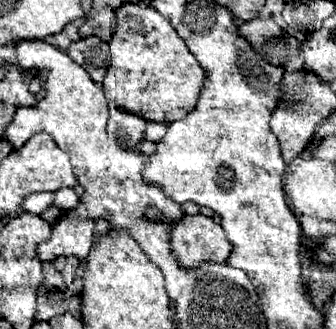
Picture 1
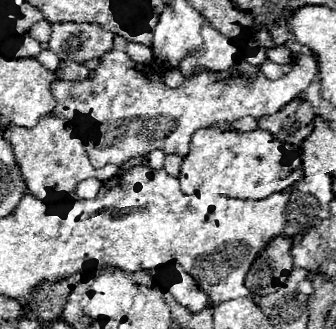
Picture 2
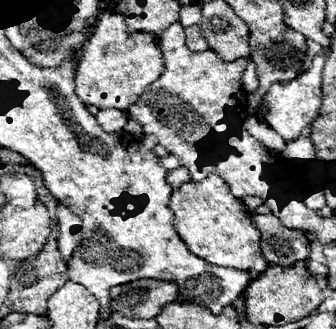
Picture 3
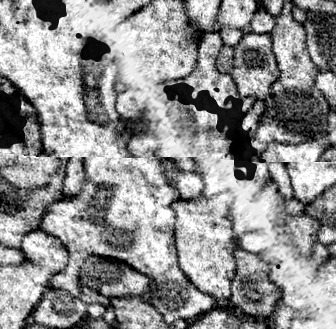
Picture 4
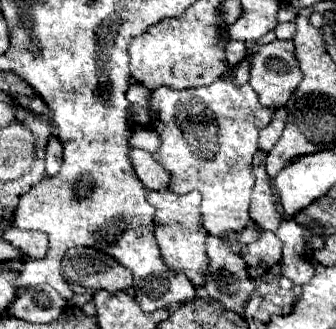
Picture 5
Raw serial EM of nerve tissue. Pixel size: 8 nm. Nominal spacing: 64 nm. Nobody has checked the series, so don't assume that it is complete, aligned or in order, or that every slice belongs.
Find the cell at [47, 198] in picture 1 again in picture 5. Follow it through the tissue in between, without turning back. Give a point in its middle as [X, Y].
[310, 176]

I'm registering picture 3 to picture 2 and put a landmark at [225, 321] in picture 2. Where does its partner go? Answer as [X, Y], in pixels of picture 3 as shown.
[67, 297]

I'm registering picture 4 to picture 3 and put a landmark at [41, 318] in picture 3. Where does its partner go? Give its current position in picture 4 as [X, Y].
[8, 249]

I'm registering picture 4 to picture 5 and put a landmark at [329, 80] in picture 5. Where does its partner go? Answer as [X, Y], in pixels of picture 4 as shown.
[306, 74]

